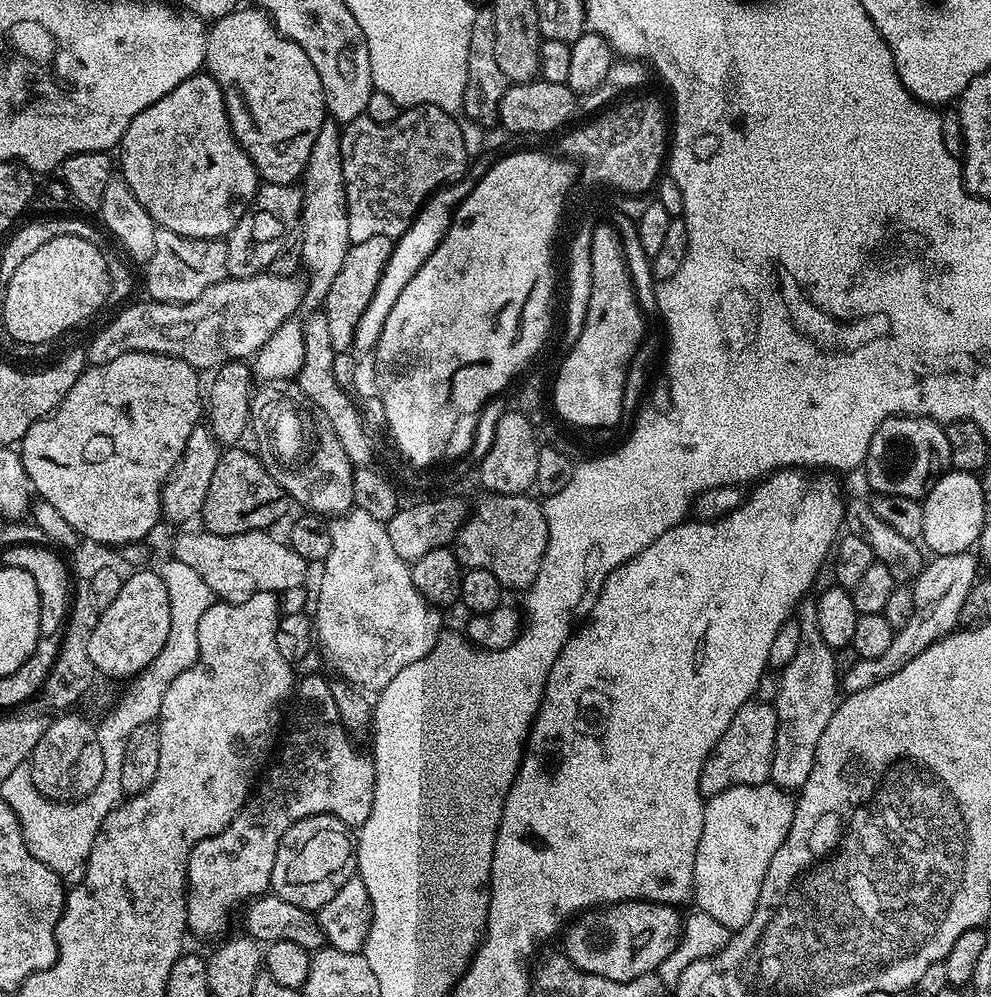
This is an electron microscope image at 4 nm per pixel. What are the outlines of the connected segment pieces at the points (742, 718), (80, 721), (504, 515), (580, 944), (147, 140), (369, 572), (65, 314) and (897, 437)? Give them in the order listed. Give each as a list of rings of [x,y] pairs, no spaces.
[[[771,703],[743,704],[734,714],[727,727],[727,733],[718,738],[714,750],[708,755],[708,761],[702,766],[700,775],[700,794],[707,798],[722,794],[734,786],[754,786],[769,783],[772,775],[772,759],[776,753],[776,735],[778,718]]]
[[[76,710],[65,711],[56,718],[45,727],[42,738],[38,738],[27,770],[41,796],[57,802],[79,802],[92,795],[102,780],[104,763],[96,724],[79,716]]]
[[[495,494],[481,495],[481,500],[467,513],[467,519],[457,532],[454,541],[454,551],[465,569],[477,568],[490,570],[494,578],[504,585],[505,589],[521,588],[527,590],[532,587],[538,574],[538,566],[542,566],[542,554],[546,554],[548,541],[548,527],[544,510],[539,499],[531,500],[531,495],[497,496]]]
[[[630,900],[618,904],[611,904],[599,910],[594,910],[578,919],[565,931],[563,953],[576,968],[586,973],[598,974],[600,977],[610,978],[611,981],[630,981],[645,975],[649,969],[659,969],[660,963],[678,946],[682,935],[682,916],[675,907],[658,904],[652,901]]]
[[[197,74],[184,80],[170,94],[158,98],[126,130],[118,145],[118,168],[122,178],[134,190],[134,198],[156,221],[159,227],[174,230],[186,238],[218,240],[227,237],[232,227],[248,211],[256,198],[258,177],[256,167],[244,153],[244,147],[236,141],[228,121],[228,111],[224,105],[224,91],[213,76]]]
[[[353,507],[352,511],[335,517],[328,529],[330,554],[322,565],[324,573],[320,576],[320,593],[317,596],[315,593],[314,596],[314,636],[318,641],[318,648],[324,651],[329,666],[336,671],[335,675],[339,679],[364,690],[373,688],[373,693],[378,694],[383,688],[390,686],[390,678],[397,676],[401,670],[406,670],[410,662],[418,662],[418,658],[426,658],[426,654],[434,650],[445,631],[444,620],[440,617],[441,609],[418,594],[410,564],[398,557],[390,544],[387,523]]]
[[[51,237],[14,271],[4,294],[2,325],[18,343],[47,345],[47,340],[88,320],[108,301],[107,258],[98,246],[80,237]]]
[[[909,414],[906,416],[889,416],[882,426],[870,438],[870,450],[862,465],[862,473],[868,479],[868,484],[876,494],[898,494],[906,498],[920,500],[927,496],[929,490],[940,481],[940,477],[950,468],[950,442],[946,442],[944,428],[927,416]]]

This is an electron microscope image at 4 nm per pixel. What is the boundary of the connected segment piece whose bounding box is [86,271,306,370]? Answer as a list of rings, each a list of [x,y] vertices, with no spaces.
[[[266,271],[259,276],[218,282],[194,302],[163,304],[152,300],[148,304],[129,303],[121,307],[121,312],[89,342],[87,363],[92,366],[105,364],[123,352],[157,352],[163,356],[179,356],[182,362],[197,370],[215,370],[231,360],[255,357],[274,330],[293,319],[296,310],[301,308],[306,284],[299,278],[296,274],[278,277]]]

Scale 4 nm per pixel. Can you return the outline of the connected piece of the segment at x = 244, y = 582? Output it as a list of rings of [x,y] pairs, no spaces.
[[[188,530],[177,531],[180,533],[172,540],[171,559],[186,562],[186,566],[198,570],[202,574],[202,582],[206,582],[206,586],[210,586],[213,597],[219,598],[221,601],[240,604],[254,594],[263,592],[283,594],[306,584],[308,571],[310,571],[308,561],[298,558],[298,554],[294,554],[294,550],[283,539],[275,540],[271,536],[273,534],[271,531],[243,532],[233,536],[214,534],[207,530],[200,531],[201,533],[184,531]]]

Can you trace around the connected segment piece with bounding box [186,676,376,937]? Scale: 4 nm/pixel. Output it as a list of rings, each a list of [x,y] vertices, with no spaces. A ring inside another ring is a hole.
[[[320,676],[299,677],[294,688],[296,700],[296,725],[292,733],[284,740],[280,748],[280,757],[272,769],[263,773],[258,787],[249,795],[244,807],[218,834],[198,842],[188,855],[188,927],[187,931],[196,936],[220,936],[228,928],[228,915],[239,909],[245,902],[263,896],[269,891],[274,870],[274,854],[278,854],[278,842],[282,842],[282,834],[307,816],[331,814],[347,824],[349,829],[359,829],[361,824],[370,818],[370,810],[374,806],[374,786],[376,775],[372,765],[372,757],[367,751],[359,752],[353,737],[344,729],[338,718],[338,706],[330,694],[330,683]]]

